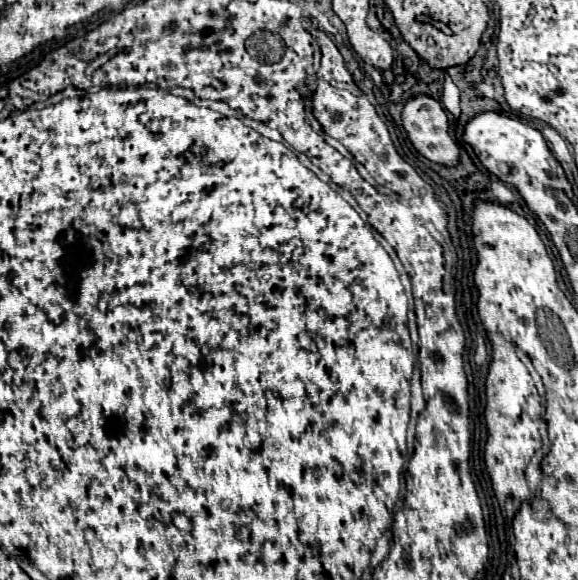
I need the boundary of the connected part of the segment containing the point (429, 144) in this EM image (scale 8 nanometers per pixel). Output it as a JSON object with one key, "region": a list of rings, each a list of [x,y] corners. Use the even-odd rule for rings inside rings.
{"region":[[[419,96],[419,98],[413,98],[405,104],[405,108],[403,108],[403,128],[409,136],[409,142],[427,160],[431,160],[435,164],[449,166],[449,168],[455,168],[459,164],[461,150],[455,140],[449,136],[447,114],[441,108],[441,104],[437,100],[433,100],[431,96]]]}

